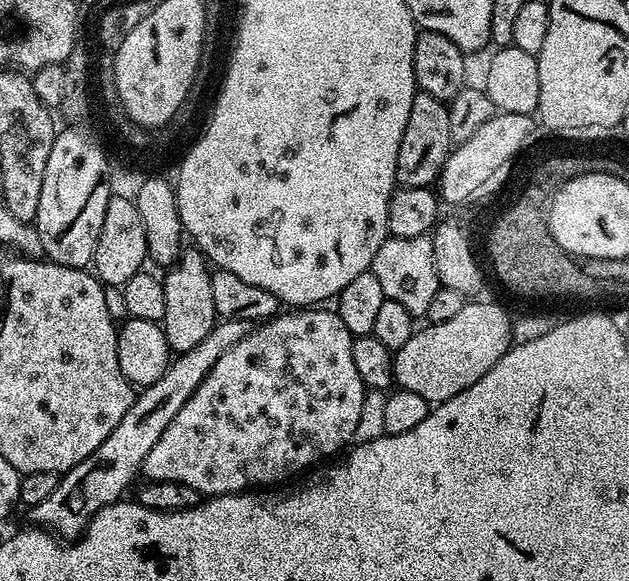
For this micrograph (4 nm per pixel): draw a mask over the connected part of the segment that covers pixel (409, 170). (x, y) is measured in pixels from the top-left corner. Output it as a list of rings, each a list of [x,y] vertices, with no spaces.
[[[417,91],[414,104],[410,106],[410,122],[406,122],[406,134],[402,134],[402,146],[398,146],[397,185],[402,188],[432,188],[439,181],[442,166],[446,166],[446,158],[453,147],[448,104],[430,94]]]

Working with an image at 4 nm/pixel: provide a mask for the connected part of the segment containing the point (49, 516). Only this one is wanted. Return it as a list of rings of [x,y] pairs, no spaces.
[[[217,319],[212,332],[198,342],[191,350],[179,353],[169,363],[166,374],[158,378],[158,382],[147,385],[144,392],[135,397],[122,417],[122,422],[110,430],[106,442],[90,454],[78,466],[74,466],[70,471],[60,476],[60,484],[54,486],[54,490],[38,506],[30,509],[32,515],[31,523],[39,526],[53,534],[61,541],[72,542],[83,536],[84,531],[88,529],[88,523],[94,518],[98,510],[102,510],[107,504],[115,504],[117,500],[125,495],[124,492],[132,484],[135,476],[141,475],[146,454],[154,450],[154,442],[162,438],[166,426],[174,422],[178,410],[186,406],[186,402],[198,390],[202,378],[210,374],[214,362],[226,354],[234,342],[238,342],[244,335],[250,331],[250,324],[247,320],[221,320]]]

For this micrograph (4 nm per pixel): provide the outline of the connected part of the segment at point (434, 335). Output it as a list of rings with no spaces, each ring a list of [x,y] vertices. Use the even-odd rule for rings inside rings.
[[[466,302],[462,310],[456,317],[449,318],[446,322],[437,324],[428,324],[424,329],[413,331],[410,342],[402,346],[394,353],[392,361],[392,374],[395,383],[400,388],[410,390],[414,394],[422,394],[429,405],[435,406],[454,398],[454,394],[462,394],[466,386],[474,386],[502,354],[506,354],[512,347],[514,341],[512,338],[512,321],[513,317],[508,316],[508,312],[500,304],[472,304],[476,302]]]

